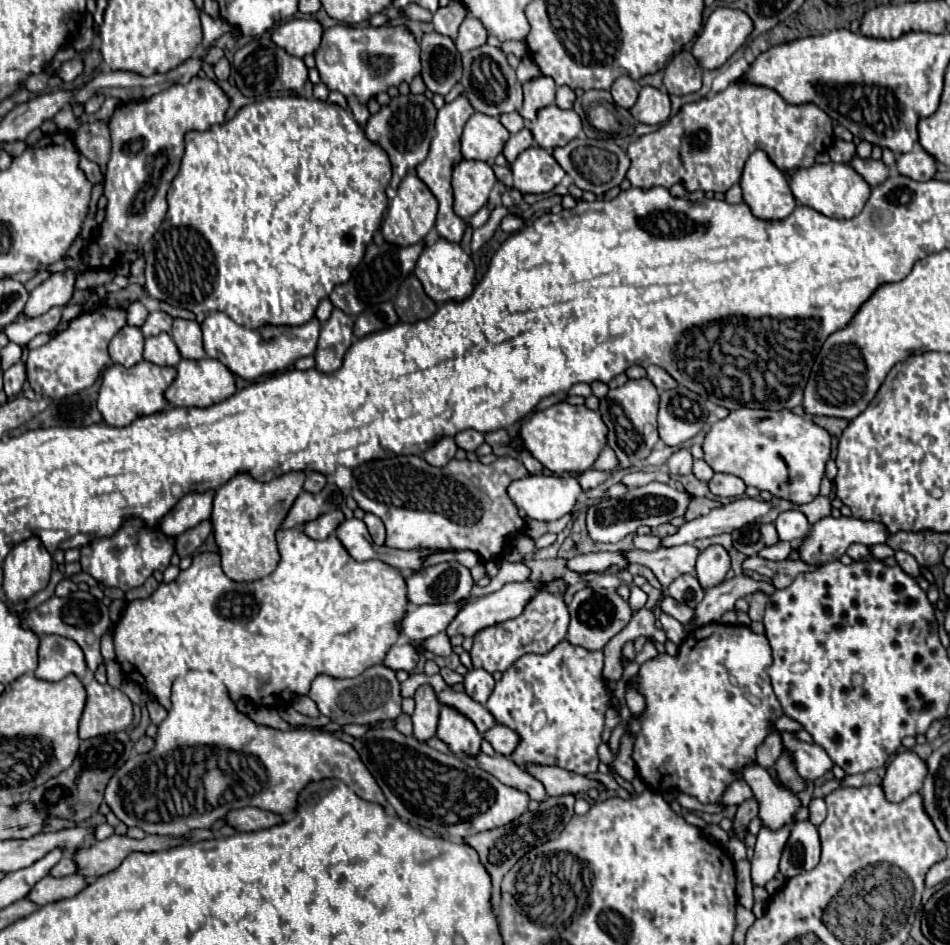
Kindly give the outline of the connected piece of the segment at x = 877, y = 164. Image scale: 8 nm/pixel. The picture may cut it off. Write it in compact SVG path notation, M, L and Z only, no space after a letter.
M853 156L851 158L851 162L849 162L849 166L857 172L857 174L861 174L863 176L863 180L873 188L873 186L877 186L877 184L881 184L881 182L885 182L887 180L887 176L889 176L889 168L881 162L881 160L873 160L873 158L859 158L859 156Z

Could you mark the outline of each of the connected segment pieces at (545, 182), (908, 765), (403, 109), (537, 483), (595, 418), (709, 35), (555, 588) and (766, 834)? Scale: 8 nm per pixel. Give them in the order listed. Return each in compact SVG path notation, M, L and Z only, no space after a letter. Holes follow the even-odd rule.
M531 146L517 156L511 164L513 186L521 194L545 194L551 192L565 176L565 170L543 148Z
M899 752L893 762L887 766L887 774L883 778L883 794L889 802L901 802L907 796L915 794L923 786L923 778L927 774L925 762L913 752Z
M399 94L397 98L391 98L389 104L381 106L377 114L373 114L367 124L365 124L365 134L371 142L377 142L389 156L391 166L393 166L393 178L391 178L391 188L395 190L399 182L407 176L409 166L405 160L405 152L411 152L415 146L425 146L425 152L429 150L429 136L435 134L435 114L437 108L425 94ZM427 136L427 138L425 138Z
M525 476L507 488L531 520L559 520L569 514L583 492L573 476Z
M553 404L545 410L537 410L527 422L523 422L519 428L519 436L525 450L553 474L585 472L593 466L601 448L605 446L607 426L603 424L601 416L587 406Z
M715 8L705 22L703 34L693 44L691 54L705 70L721 68L745 44L751 30L751 18L743 10Z
M555 578L555 580L551 580L551 584L547 584L547 582L543 582L543 580L539 580L539 582L535 582L535 580L525 580L525 582L505 584L501 590L497 590L497 592L493 592L493 594L489 594L489 596L483 596L483 598L479 598L479 600L467 602L467 604L459 610L459 614L453 618L453 622L447 626L445 632L447 632L449 636L455 636L455 634L475 636L475 634L477 634L479 630L483 630L483 628L489 628L489 626L507 622L507 620L511 620L511 618L517 618L519 614L523 614L527 602L529 602L531 598L535 598L535 594L541 592L543 588L547 588L547 590L553 592L553 594L563 594L563 592L567 590L567 582L565 582L563 578Z
M787 826L781 830L767 830L767 828L759 830L757 844L755 844L755 856L751 860L753 886L765 886L769 880L775 878L787 836L789 836Z

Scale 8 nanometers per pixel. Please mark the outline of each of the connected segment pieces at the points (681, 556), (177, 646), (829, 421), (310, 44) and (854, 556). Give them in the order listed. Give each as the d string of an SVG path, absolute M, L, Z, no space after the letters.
M683 544L683 546L671 546L671 548L659 548L655 552L645 552L645 550L631 550L625 552L627 560L631 564L643 564L653 570L657 580L661 582L663 596L667 592L667 586L683 576L683 574L693 574L693 566L699 558L699 548L693 544Z
M291 528L291 530L279 530L277 532L277 546L279 546L279 554L281 554L281 562L277 566L277 570L273 574L269 574L267 578L261 578L257 582L251 584L237 584L233 580L229 580L225 574L221 574L221 564L219 564L219 556L211 554L211 552L203 552L199 556L193 558L191 568L183 570L173 582L169 584L159 584L159 588L147 598L147 600L133 600L127 604L119 624L115 626L115 634L113 634L113 642L115 642L115 660L119 662L125 678L130 681L137 682L143 689L147 688L149 694L153 694L157 698L157 702L161 706L165 706L169 710L169 694L171 694L171 684L173 680L193 668L199 670L209 670L213 672L217 678L223 680L223 684L227 686L227 694L233 702L237 702L239 698L249 698L253 700L257 706L267 706L267 708L283 708L289 706L291 700L295 696L305 696L309 692L311 682L319 676L319 674L327 674L331 678L355 678L359 674L363 674L363 670L381 664L387 650L397 642L399 638L399 630L397 630L397 622L403 618L405 608L407 608L407 596L405 596L405 580L403 576L383 564L381 560L367 560L367 562L357 562L353 560L347 550L343 548L343 544L339 542L337 536L329 536L325 540L313 540L307 538L307 534L303 534L303 528Z
M815 416L813 422L819 424L819 426L823 426L831 436L839 436L839 434L849 426L847 420L841 420L841 418L827 418L827 416Z
M293 18L277 26L271 34L271 40L287 50L287 54L303 58L307 54L313 54L319 48L323 28L313 18Z
M851 544L851 546L847 548L847 556L849 556L851 560L861 560L861 558L871 556L871 550L869 550L865 544Z

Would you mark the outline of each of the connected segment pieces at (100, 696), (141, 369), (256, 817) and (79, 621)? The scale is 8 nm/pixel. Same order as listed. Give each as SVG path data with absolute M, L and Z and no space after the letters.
M91 680L87 686L87 704L79 722L79 738L115 734L127 730L133 722L133 704L121 690Z
M141 360L133 368L113 364L103 372L103 382L97 396L97 410L101 412L103 420L109 426L127 426L139 416L161 412L167 406L163 392L173 380L175 380L175 368L161 368L145 360Z
M241 808L241 810L229 812L227 822L233 828L237 828L239 832L255 832L255 830L265 830L265 828L277 826L279 822L283 822L283 818L279 814L271 814L271 812L259 810L259 808Z
M81 590L73 592L67 598L53 596L47 602L43 602L41 606L37 606L33 612L29 612L27 616L21 618L21 626L25 630L31 630L35 634L57 634L57 636L65 636L65 638L77 642L85 654L87 668L93 672L103 662L103 658L99 654L99 640L109 630L111 624L113 622L109 618L107 606L101 600L93 598L89 592L81 592Z

